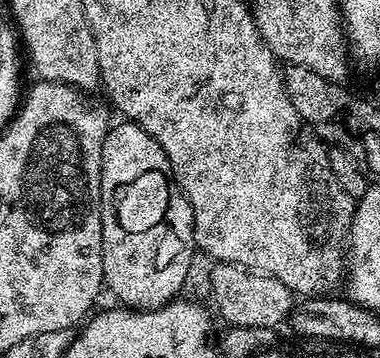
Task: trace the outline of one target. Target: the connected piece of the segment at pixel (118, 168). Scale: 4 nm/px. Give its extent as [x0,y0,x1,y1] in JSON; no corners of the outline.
[100,122,196,310]

